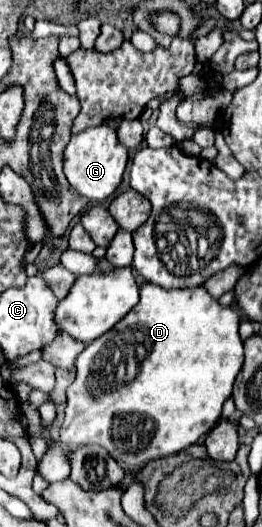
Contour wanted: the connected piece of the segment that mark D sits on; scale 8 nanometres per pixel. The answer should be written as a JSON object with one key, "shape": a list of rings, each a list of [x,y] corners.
{"shape":[[[143,282],[141,284],[141,300],[139,304],[129,312],[129,316],[125,316],[117,326],[113,326],[113,330],[105,332],[103,336],[99,336],[97,340],[93,340],[77,358],[77,378],[75,382],[69,386],[67,390],[67,410],[65,410],[65,422],[60,428],[58,440],[55,440],[45,456],[37,462],[37,474],[45,480],[45,482],[59,482],[69,478],[71,472],[71,464],[69,464],[69,452],[71,452],[70,440],[75,442],[75,446],[85,446],[85,444],[99,444],[103,448],[109,450],[109,454],[123,466],[123,468],[137,468],[143,466],[151,460],[157,458],[165,458],[171,454],[177,454],[185,448],[189,448],[191,444],[195,444],[203,434],[207,434],[219,420],[221,416],[221,408],[223,402],[231,396],[231,388],[233,382],[237,378],[237,374],[243,368],[243,340],[239,336],[239,322],[241,322],[241,314],[237,312],[237,308],[233,306],[221,306],[213,296],[209,296],[209,292],[201,286],[195,288],[185,288],[185,290],[165,290],[165,288],[157,288],[157,284],[149,284]]]}

